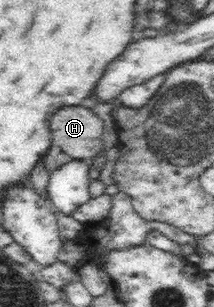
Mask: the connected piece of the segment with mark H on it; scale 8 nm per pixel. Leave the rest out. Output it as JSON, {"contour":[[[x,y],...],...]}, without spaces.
{"contour":[[[79,106],[61,108],[53,114],[52,145],[79,161],[90,161],[103,152],[103,120],[92,109]]]}

